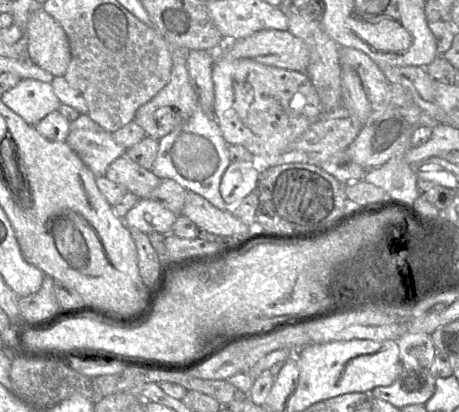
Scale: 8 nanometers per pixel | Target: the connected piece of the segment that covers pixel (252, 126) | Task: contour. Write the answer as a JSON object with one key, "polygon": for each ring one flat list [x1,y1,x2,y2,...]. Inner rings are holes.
{"polygon":[[219,57,212,68,214,83,214,117,228,145,242,145,253,156,263,158,269,166,279,165,279,159,323,113,317,91,305,72,267,66,252,59]]}

